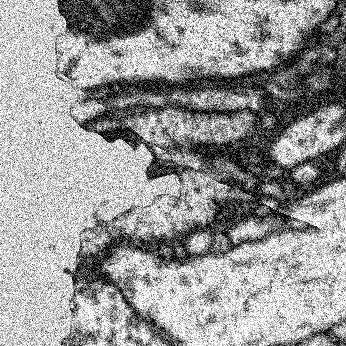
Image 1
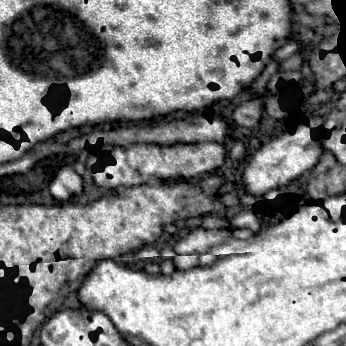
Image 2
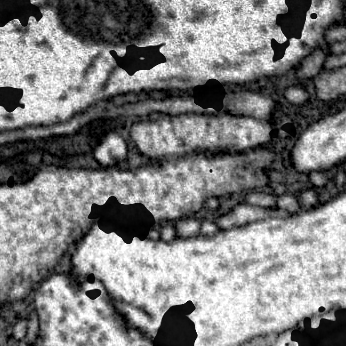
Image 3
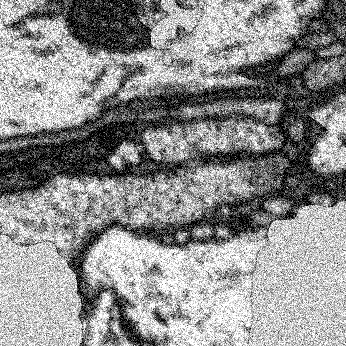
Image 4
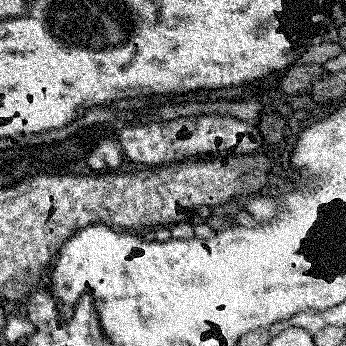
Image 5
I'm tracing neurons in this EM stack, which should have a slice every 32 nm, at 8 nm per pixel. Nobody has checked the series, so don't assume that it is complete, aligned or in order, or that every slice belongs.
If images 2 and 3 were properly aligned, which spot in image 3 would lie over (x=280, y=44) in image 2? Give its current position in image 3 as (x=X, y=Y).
(x=335, y=27)

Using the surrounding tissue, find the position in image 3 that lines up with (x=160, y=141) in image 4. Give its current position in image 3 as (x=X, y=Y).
(x=147, y=134)

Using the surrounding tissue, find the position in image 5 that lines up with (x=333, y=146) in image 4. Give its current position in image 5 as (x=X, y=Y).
(x=313, y=147)

